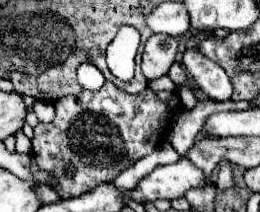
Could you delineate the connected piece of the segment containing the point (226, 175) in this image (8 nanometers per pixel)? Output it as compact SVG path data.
M223 160L218 164L219 174L216 186L221 190L233 187L232 165L227 160Z

